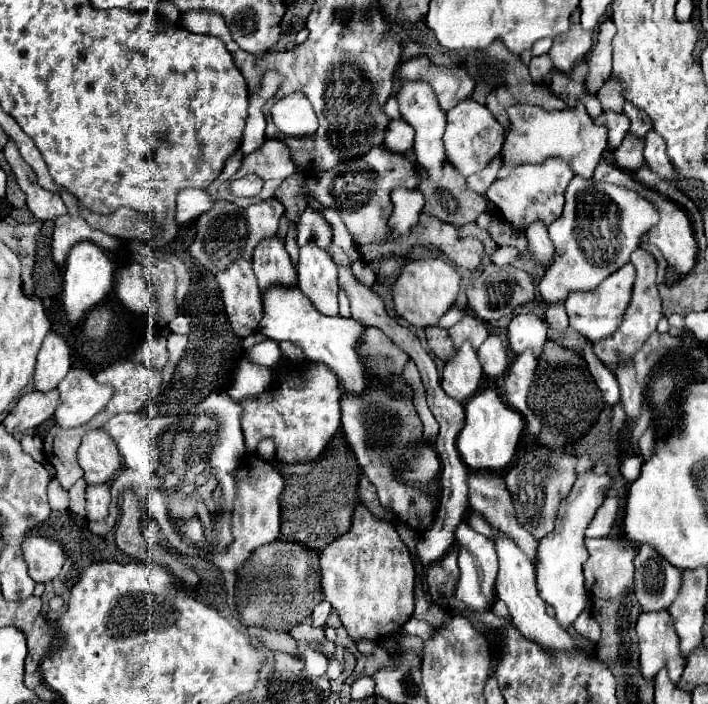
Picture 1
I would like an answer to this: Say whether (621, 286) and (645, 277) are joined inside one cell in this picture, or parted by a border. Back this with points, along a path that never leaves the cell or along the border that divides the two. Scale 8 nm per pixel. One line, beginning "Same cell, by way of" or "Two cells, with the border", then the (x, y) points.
Two cells, with the border (593, 343), (609, 338), (618, 330), (624, 319), (632, 299), (634, 282), (636, 281), (635, 266), (630, 263)

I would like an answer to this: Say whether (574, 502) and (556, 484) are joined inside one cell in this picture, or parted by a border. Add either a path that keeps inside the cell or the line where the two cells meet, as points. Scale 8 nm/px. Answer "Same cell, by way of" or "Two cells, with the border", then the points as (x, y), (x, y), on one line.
Two cells, with the border (539, 541), (545, 538), (546, 534), (550, 534), (554, 530), (560, 502), (562, 498), (566, 498), (570, 493), (577, 476)

